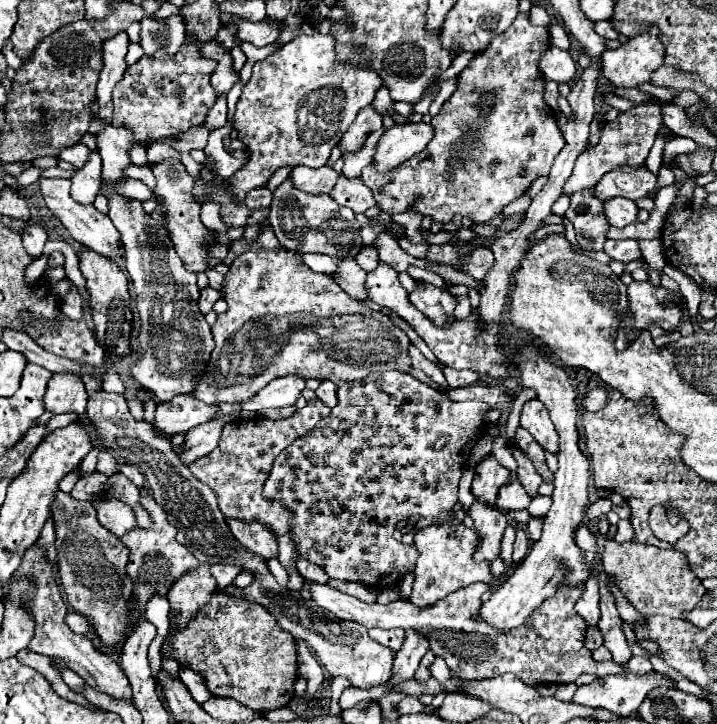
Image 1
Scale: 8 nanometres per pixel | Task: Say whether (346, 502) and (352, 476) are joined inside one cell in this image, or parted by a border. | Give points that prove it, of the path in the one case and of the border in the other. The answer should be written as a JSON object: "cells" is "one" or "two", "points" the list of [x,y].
{"cells":"one","points":[[345,502]]}

